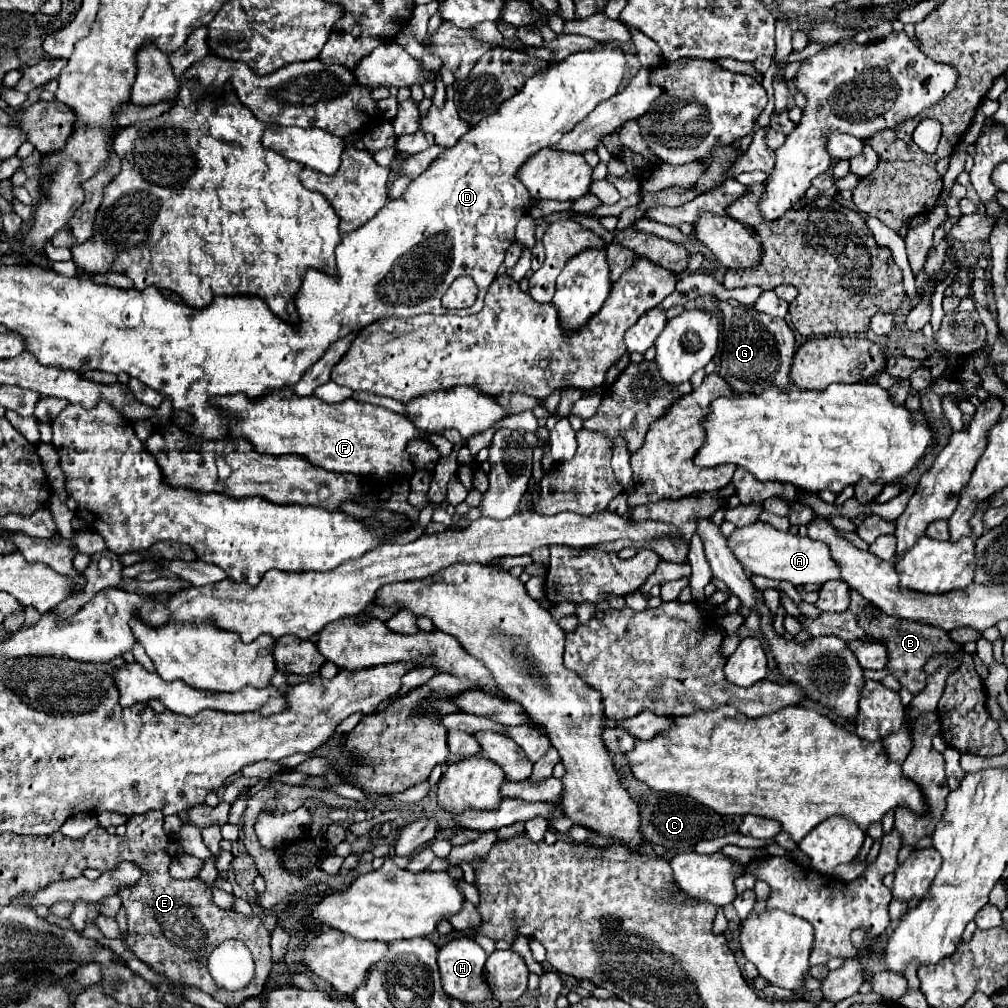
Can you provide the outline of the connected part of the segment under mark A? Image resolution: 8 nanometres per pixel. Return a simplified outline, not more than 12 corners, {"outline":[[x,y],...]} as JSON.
{"outline":[[757,521],[727,545],[753,575],[839,579],[825,543]]}

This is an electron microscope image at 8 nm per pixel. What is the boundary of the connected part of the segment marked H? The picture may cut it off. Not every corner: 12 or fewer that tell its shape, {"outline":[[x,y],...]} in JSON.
{"outline":[[471,937],[437,955],[445,993],[463,1003],[489,999],[487,953]]}

